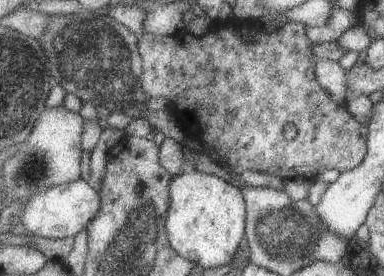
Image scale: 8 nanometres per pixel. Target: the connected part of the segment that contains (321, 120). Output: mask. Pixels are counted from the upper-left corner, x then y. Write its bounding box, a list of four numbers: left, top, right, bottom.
[138,19,367,180]

